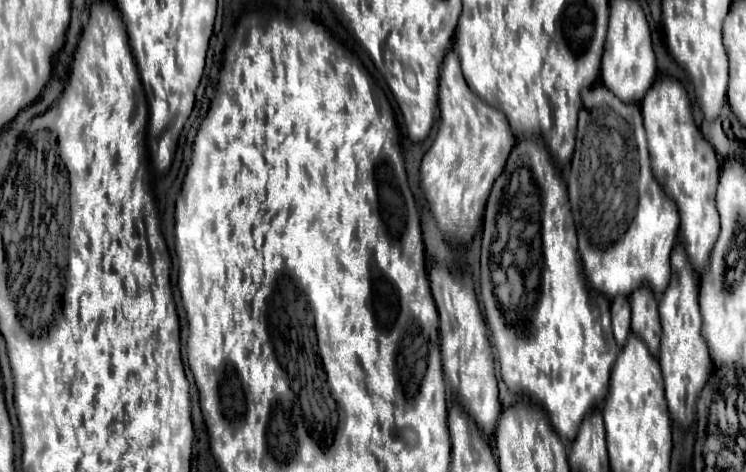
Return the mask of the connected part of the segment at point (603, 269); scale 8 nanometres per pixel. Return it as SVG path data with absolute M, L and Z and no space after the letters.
M602 83L584 89L582 103L584 107L578 115L576 151L570 169L572 175L568 177L568 191L586 277L594 289L602 291L610 299L614 295L630 297L642 283L650 285L660 299L670 281L670 251L678 237L680 215L674 199L664 193L652 173L640 107L636 103L622 103Z

